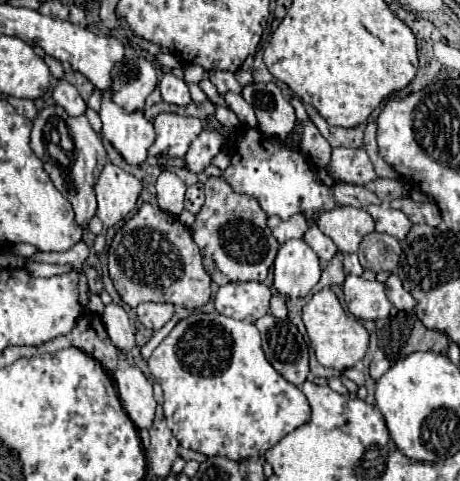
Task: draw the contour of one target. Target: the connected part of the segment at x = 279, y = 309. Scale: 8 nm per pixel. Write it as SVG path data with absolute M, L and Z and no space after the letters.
M274 295L270 299L270 313L278 319L286 319L286 301L282 295Z

